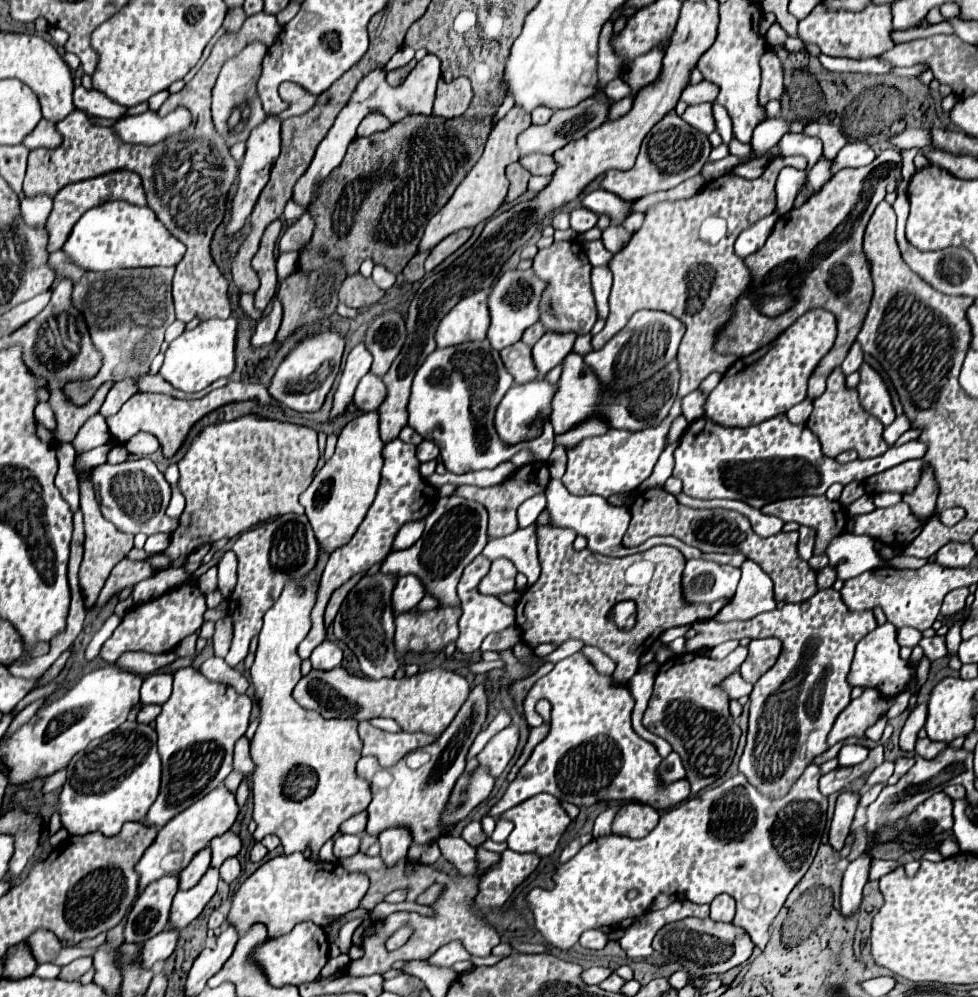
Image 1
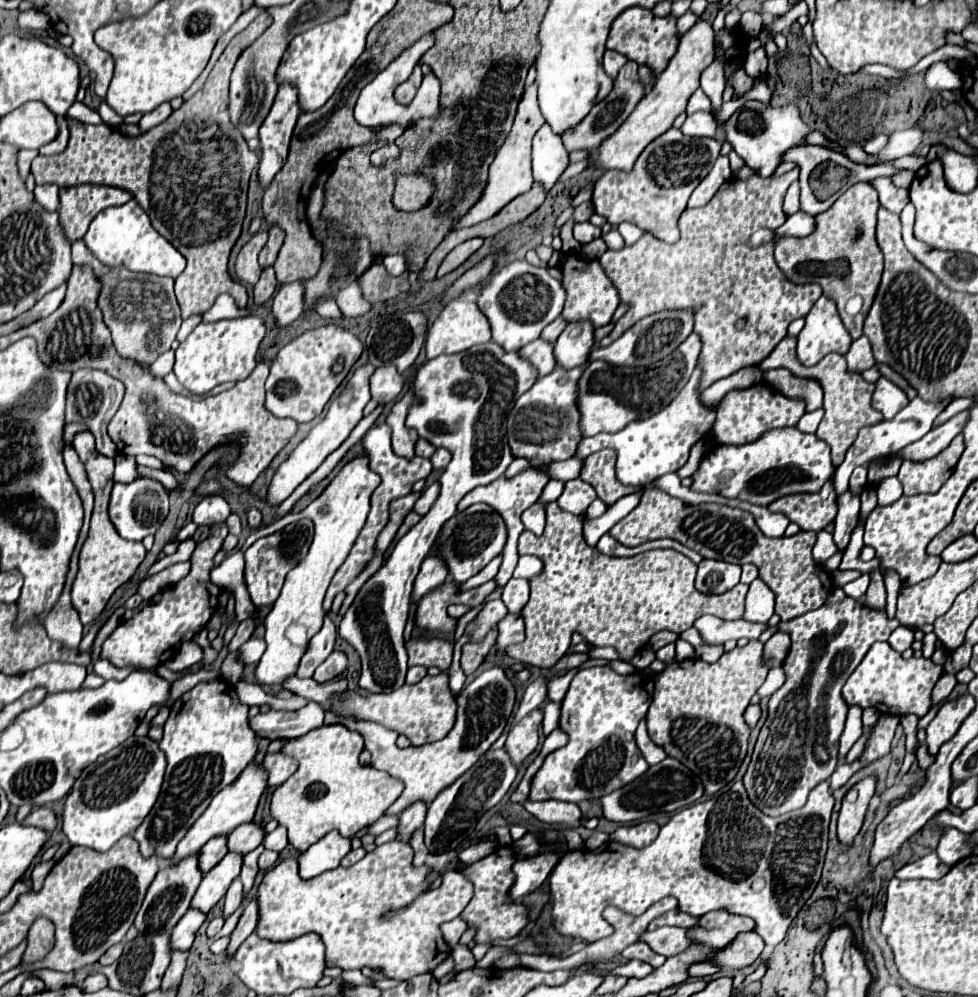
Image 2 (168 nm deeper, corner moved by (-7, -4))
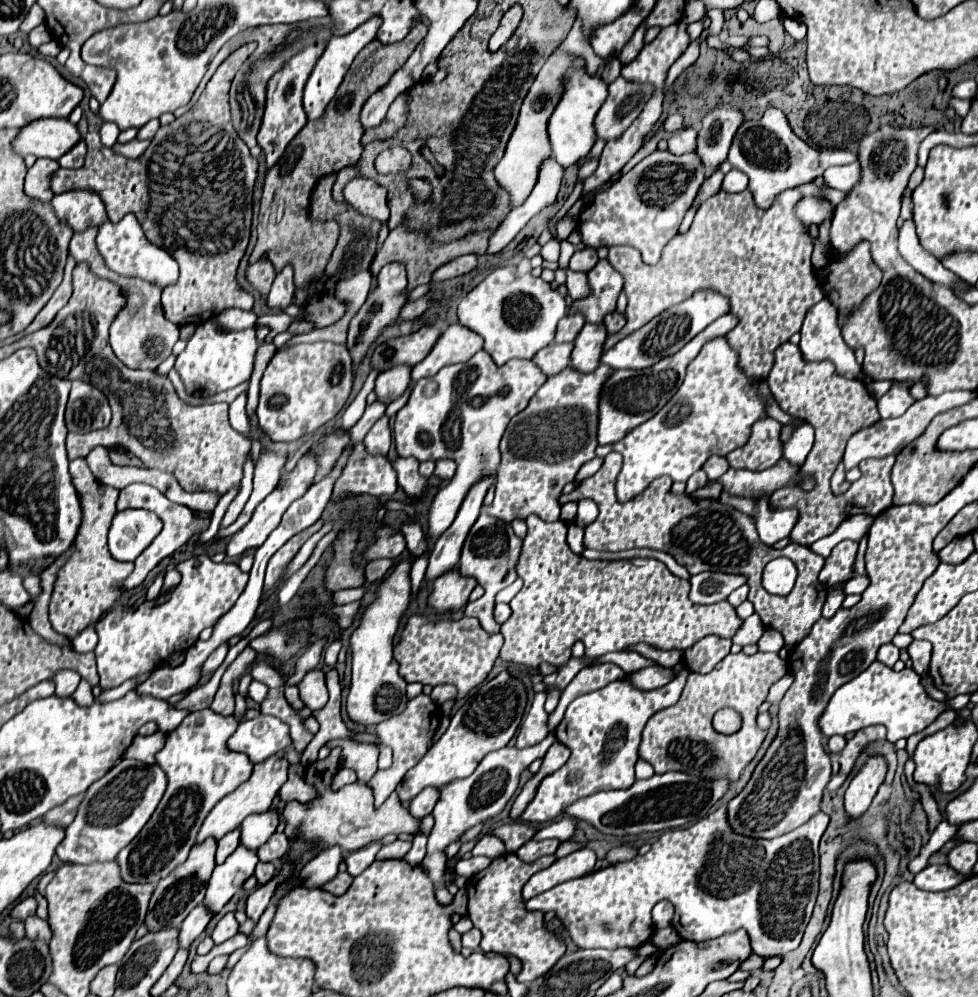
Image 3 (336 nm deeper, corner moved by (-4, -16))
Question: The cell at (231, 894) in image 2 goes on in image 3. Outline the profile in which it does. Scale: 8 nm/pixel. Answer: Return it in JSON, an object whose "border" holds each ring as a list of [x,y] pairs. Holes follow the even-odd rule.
{"border":[[[228,912],[228,914],[224,914],[222,920],[216,924],[216,928],[214,928],[214,932],[212,932],[212,940],[214,940],[216,944],[220,944],[220,942],[232,938],[236,932],[238,932],[238,922],[236,922],[236,918],[234,918],[234,912]]]}

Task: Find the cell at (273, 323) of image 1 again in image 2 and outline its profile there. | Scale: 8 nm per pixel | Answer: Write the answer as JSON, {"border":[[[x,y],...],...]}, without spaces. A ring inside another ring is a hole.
{"border":[[[303,282],[281,284],[273,296],[273,314],[279,326],[289,326],[305,310],[305,286]]]}

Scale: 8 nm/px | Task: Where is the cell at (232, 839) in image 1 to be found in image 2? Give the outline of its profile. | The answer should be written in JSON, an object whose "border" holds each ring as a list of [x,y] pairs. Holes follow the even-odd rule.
{"border":[[[245,822],[239,824],[239,828],[235,828],[229,834],[229,850],[237,850],[237,852],[251,852],[255,850],[265,838],[265,828],[259,822]]]}

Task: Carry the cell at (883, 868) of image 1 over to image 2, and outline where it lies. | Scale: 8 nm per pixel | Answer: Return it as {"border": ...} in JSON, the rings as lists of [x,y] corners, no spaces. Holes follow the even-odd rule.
{"border":[[[935,852],[915,860],[915,862],[909,862],[905,864],[901,870],[895,872],[897,878],[903,878],[903,880],[909,880],[909,878],[931,878],[931,880],[939,880],[943,878],[951,868],[945,866]]]}

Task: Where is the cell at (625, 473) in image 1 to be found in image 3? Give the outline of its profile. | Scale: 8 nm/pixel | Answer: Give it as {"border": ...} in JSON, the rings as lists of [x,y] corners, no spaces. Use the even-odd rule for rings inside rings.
{"border":[[[724,336],[704,344],[700,354],[690,362],[684,384],[654,418],[628,432],[620,442],[596,448],[598,458],[610,452],[624,456],[616,482],[618,500],[632,500],[644,492],[654,478],[664,474],[674,482],[686,482],[712,454],[726,456],[730,450],[740,448],[748,440],[752,424],[766,416],[756,392],[758,380],[740,372],[738,356]]]}

